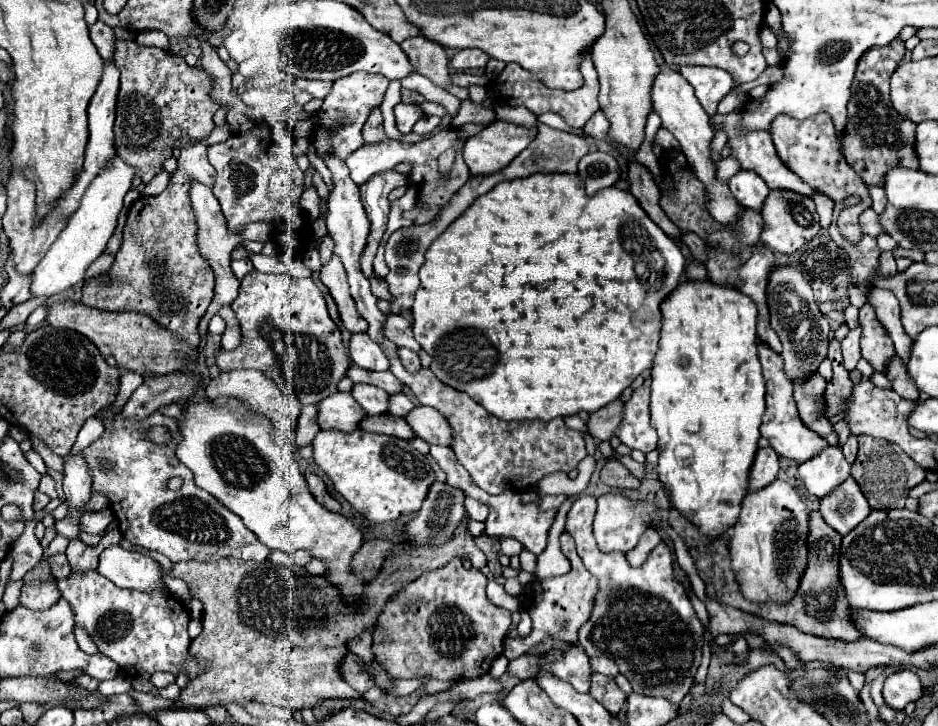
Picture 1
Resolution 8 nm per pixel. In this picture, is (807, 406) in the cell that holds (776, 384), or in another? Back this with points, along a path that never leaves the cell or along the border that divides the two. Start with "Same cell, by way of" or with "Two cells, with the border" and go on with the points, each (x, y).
Two cells, with the border (793, 382), (793, 397), (802, 422), (806, 425), (806, 428), (826, 439), (829, 445)

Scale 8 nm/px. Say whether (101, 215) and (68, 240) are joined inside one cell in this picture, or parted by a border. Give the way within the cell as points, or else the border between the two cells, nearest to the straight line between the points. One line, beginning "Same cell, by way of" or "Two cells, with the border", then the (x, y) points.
Same cell, by way of (82, 222)

